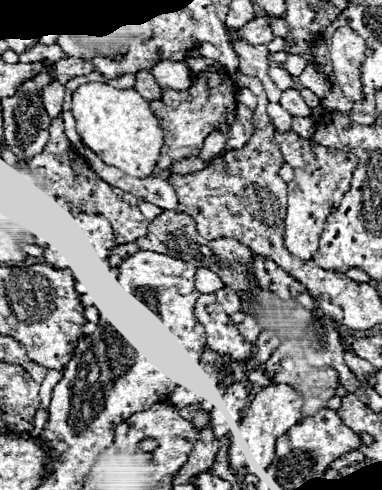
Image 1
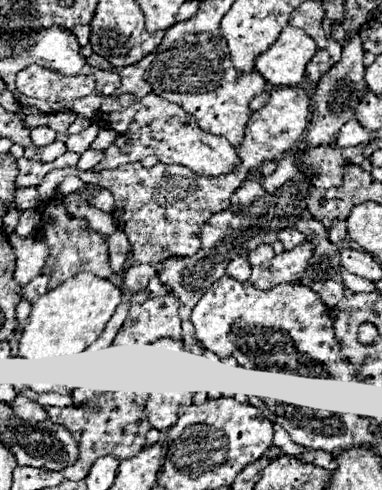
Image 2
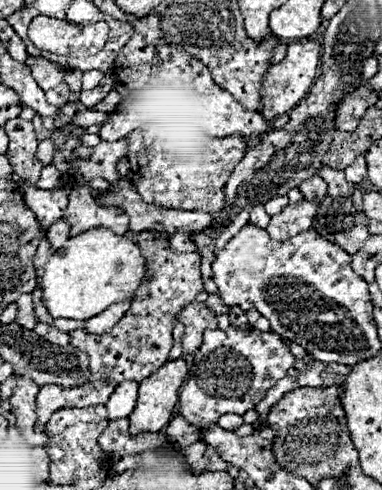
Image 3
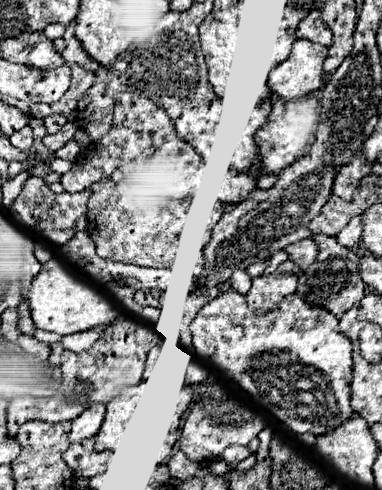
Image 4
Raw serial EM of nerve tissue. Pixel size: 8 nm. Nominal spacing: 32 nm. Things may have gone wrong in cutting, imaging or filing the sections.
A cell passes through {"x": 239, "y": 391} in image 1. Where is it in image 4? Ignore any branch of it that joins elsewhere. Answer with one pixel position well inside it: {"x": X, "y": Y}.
{"x": 373, "y": 270}

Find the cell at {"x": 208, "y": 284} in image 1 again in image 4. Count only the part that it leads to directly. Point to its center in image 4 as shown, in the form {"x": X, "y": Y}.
{"x": 240, "y": 282}

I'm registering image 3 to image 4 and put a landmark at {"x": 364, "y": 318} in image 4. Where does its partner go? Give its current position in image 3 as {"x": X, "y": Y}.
{"x": 376, "y": 256}

